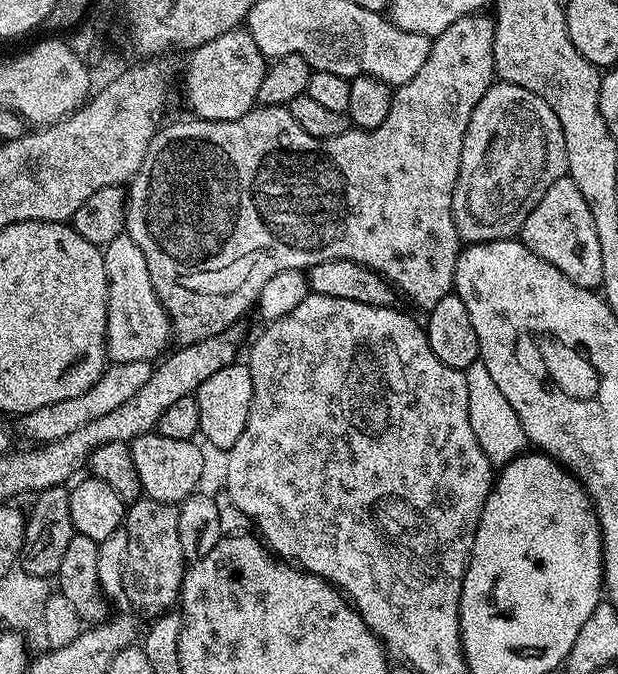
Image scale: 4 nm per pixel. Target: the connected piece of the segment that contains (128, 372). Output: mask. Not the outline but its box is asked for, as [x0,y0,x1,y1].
[19,360,153,444]

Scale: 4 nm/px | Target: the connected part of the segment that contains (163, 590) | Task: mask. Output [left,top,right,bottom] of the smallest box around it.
[122,496,186,618]

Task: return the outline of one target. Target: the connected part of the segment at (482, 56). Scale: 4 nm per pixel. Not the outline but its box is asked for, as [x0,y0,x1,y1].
[124,14,496,344]

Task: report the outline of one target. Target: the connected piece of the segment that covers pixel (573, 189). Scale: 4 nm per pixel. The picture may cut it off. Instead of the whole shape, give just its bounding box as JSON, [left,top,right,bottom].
[518,174,602,290]

